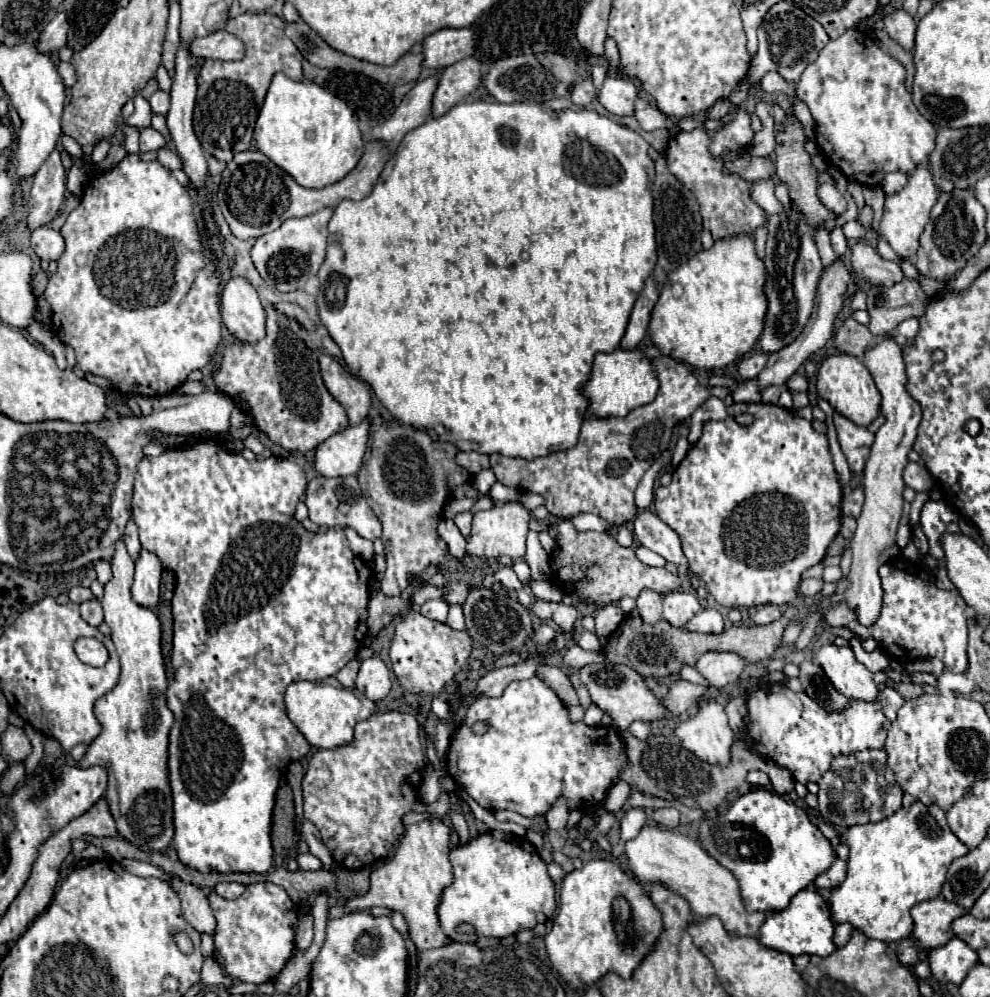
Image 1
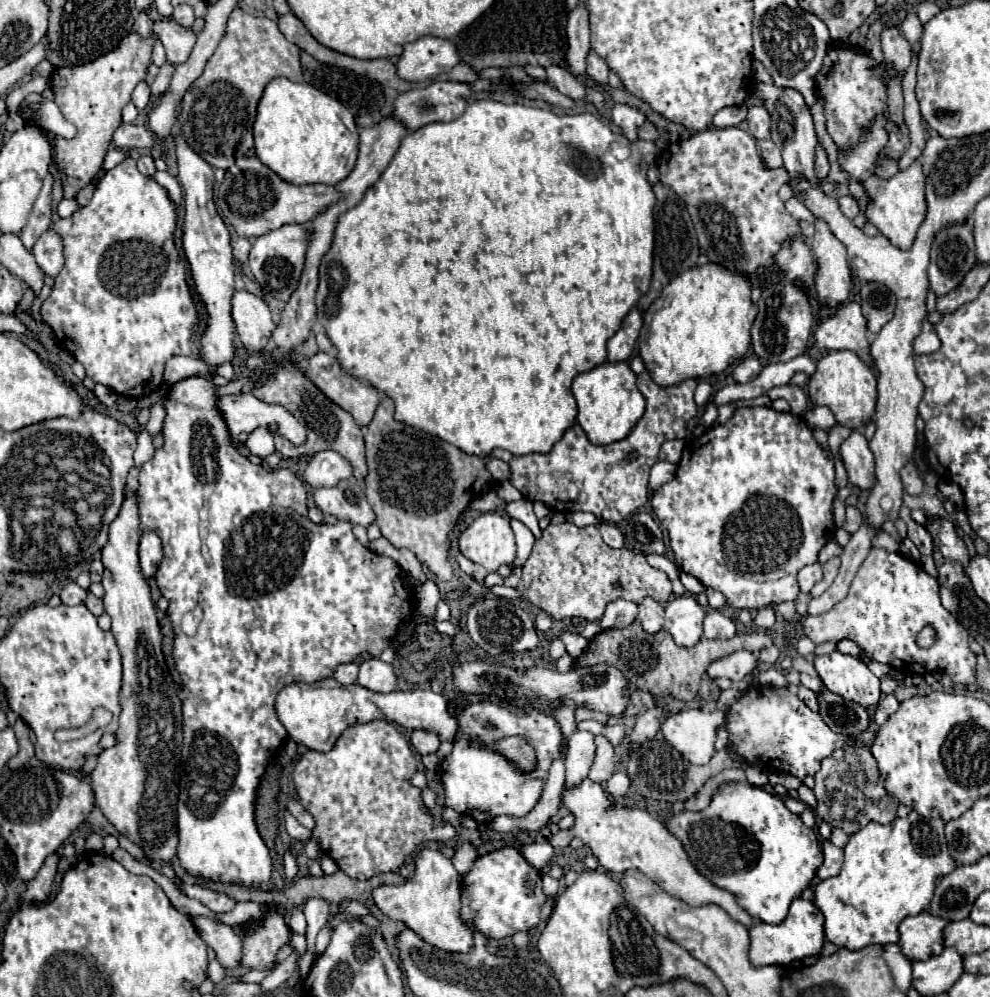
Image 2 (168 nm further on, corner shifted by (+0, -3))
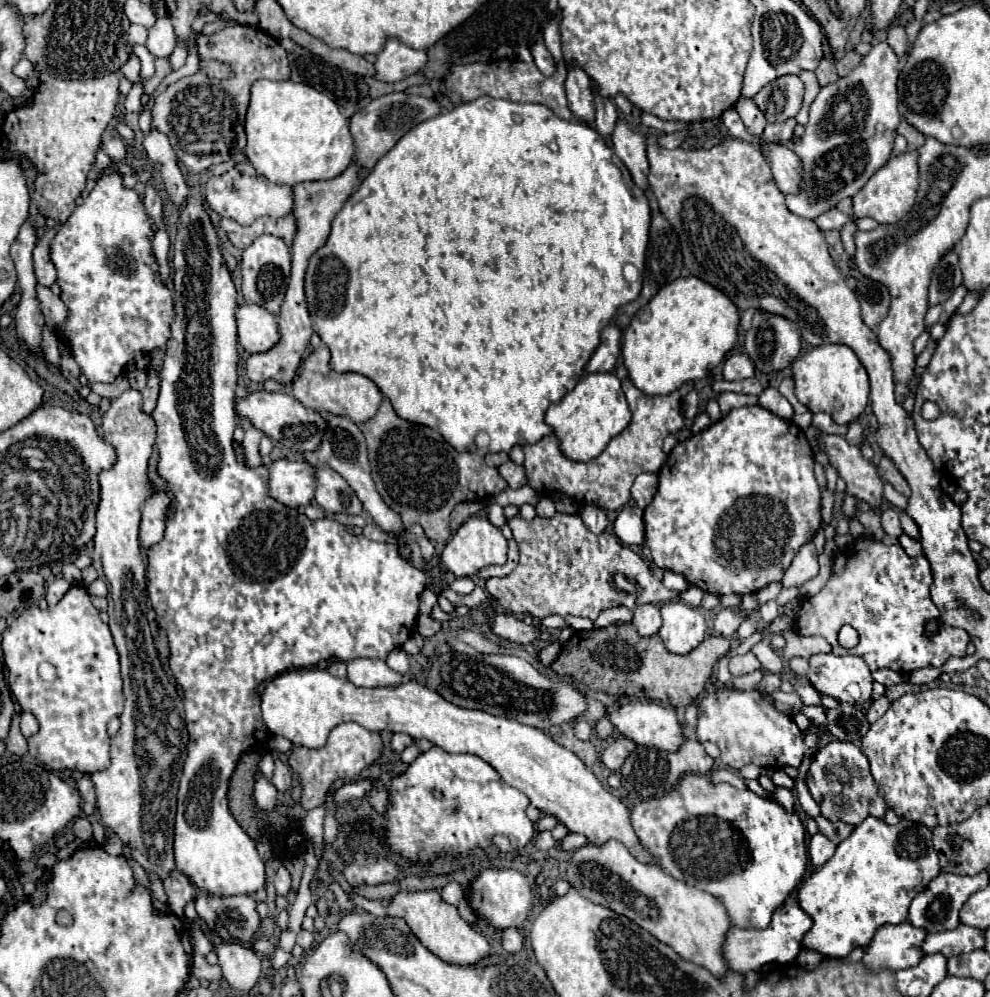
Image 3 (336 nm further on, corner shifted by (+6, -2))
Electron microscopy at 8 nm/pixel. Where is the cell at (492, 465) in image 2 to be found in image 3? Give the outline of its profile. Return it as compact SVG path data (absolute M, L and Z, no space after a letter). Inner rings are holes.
M507 461L499 467L499 475L509 483L511 489L517 489L521 485L525 485L525 471L521 465L515 465L513 461Z

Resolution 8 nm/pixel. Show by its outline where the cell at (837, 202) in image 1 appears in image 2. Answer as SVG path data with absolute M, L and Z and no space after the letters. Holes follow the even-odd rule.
M843 196L843 198L839 198L839 206L841 206L841 212L843 212L849 220L853 220L853 218L859 214L859 206L857 206L857 202L855 202L853 196Z

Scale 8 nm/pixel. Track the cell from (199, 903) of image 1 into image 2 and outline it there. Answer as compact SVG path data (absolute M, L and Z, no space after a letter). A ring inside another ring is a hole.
M197 916L193 918L193 924L203 938L207 946L211 946L217 954L217 960L223 968L239 968L241 966L241 954L243 954L243 942L241 936L225 924L215 924L209 918Z

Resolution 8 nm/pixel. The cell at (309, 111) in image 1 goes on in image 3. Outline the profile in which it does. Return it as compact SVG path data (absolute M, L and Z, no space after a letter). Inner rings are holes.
M271 79L255 81L255 85L251 87L251 103L247 109L245 131L247 131L245 153L253 163L253 167L257 169L257 173L267 177L271 183L297 185L303 181L333 179L349 167L355 155L355 143L349 133L349 123L345 115L339 111L337 103L305 83L271 81Z

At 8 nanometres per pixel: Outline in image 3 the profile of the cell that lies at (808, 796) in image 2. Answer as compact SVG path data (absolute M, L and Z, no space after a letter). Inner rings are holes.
M777 769L775 773L773 773L773 777L771 777L771 781L777 785L777 787L785 787L785 789L791 789L793 791L793 779L783 771L783 769Z

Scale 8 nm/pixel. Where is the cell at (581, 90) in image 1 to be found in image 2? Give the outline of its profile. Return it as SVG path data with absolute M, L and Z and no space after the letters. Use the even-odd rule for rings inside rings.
M551 64L551 66L547 68L547 78L553 82L553 86L555 86L561 94L565 94L565 96L569 96L569 98L573 98L573 100L583 100L583 96L585 96L585 86L583 86L567 68L561 68L561 66Z

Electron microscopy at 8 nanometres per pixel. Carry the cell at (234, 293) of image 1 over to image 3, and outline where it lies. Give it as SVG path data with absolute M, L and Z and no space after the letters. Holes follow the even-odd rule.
M255 303L239 305L235 311L237 329L239 329L239 343L249 353L263 353L269 351L277 341L277 317Z

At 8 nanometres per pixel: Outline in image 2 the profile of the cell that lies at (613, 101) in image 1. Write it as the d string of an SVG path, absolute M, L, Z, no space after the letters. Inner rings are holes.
M617 104L611 112L611 120L623 130L625 138L629 142L637 142L639 136L637 136L637 130L639 126L643 126L645 122L645 116L637 110L637 108L631 108L631 106L625 106L625 104Z

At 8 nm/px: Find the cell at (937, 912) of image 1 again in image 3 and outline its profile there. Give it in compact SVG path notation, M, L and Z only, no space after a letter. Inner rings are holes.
M909 921L899 925L883 925L877 929L873 941L867 947L863 963L873 971L883 967L891 971L907 969L917 965L923 959L921 943L925 941L927 931L913 927Z

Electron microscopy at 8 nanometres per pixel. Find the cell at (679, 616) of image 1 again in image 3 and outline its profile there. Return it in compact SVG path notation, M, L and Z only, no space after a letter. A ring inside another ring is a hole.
M669 601L661 605L661 617L663 625L659 629L659 637L671 653L689 653L703 641L707 623L697 607L683 601Z

